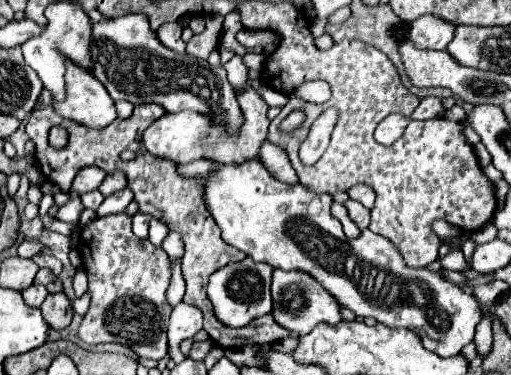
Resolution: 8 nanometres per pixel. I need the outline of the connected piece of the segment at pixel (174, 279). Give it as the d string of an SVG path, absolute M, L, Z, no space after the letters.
M175 264L175 266L171 268L171 272L173 272L173 276L171 276L171 284L169 284L167 289L166 298L167 302L174 307L183 299L185 293L185 280L183 280L181 266L179 266L179 264Z

